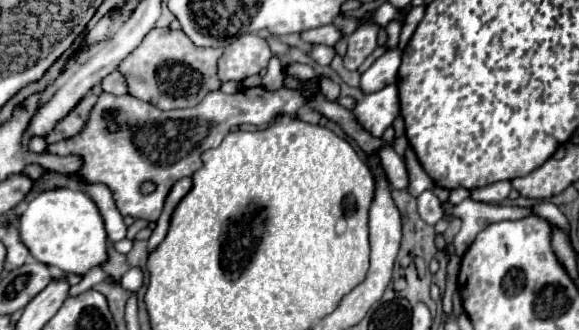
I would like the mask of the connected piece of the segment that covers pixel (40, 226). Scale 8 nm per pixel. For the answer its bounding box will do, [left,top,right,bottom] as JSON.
[19,185,107,275]

